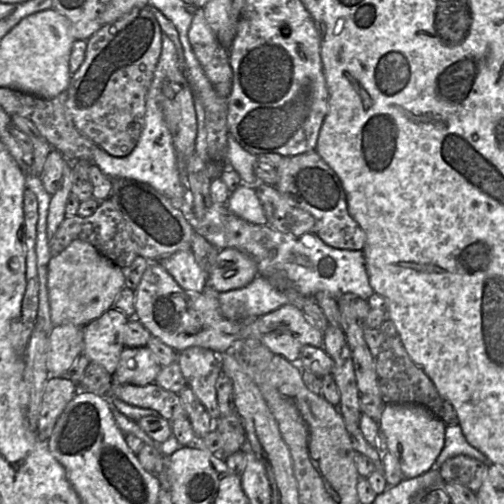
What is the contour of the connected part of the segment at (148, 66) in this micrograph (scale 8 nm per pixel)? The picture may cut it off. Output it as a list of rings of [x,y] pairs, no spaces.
[[[147,5],[103,25],[86,40],[85,59],[72,74],[66,106],[76,129],[111,156],[128,156],[139,141],[147,94],[162,51],[162,33]]]

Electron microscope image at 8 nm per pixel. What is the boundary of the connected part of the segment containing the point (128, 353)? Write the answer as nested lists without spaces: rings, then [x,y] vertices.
[[[125,347],[120,355],[117,369],[112,375],[113,384],[146,386],[155,382],[161,368],[149,348]]]

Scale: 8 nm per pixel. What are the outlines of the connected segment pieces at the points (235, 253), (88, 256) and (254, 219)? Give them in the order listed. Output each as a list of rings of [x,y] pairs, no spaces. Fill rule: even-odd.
[[[234,249],[219,250],[215,266],[207,275],[206,289],[216,294],[246,287],[257,276],[255,261],[247,254]]]
[[[82,240],[72,241],[48,262],[47,289],[53,326],[64,324],[86,326],[114,307],[124,287],[125,277],[121,268],[89,243]]]
[[[241,184],[234,192],[230,192],[226,207],[236,216],[252,224],[267,225],[267,218],[264,213],[261,202],[256,195],[255,186]]]

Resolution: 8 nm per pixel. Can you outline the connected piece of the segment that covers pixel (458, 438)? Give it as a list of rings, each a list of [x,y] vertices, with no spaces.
[[[448,425],[445,429],[445,443],[432,468],[439,469],[449,458],[457,455],[467,455],[486,465],[492,462],[479,450],[471,446],[463,435],[460,425]]]

